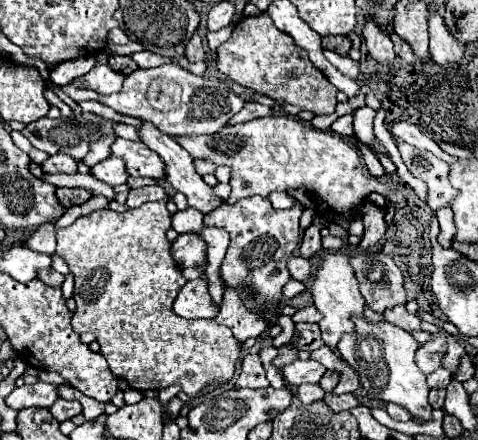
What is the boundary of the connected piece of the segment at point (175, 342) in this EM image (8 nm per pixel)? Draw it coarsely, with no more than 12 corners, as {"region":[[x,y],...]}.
{"region":[[148,201],[58,229],[76,333],[136,391],[200,399],[240,341],[184,321],[170,213]]}

